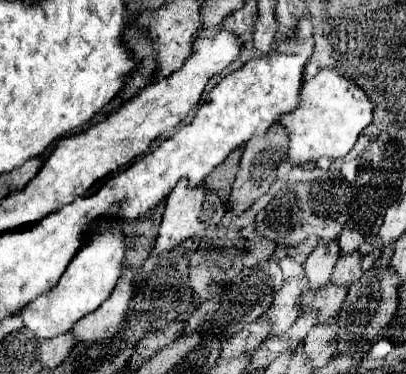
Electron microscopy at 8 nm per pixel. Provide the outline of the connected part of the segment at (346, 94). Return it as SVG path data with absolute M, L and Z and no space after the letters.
M322 68L302 88L302 102L294 112L282 116L280 124L288 128L288 160L294 164L316 162L318 158L344 158L358 134L372 122L374 102L350 78L334 68Z

